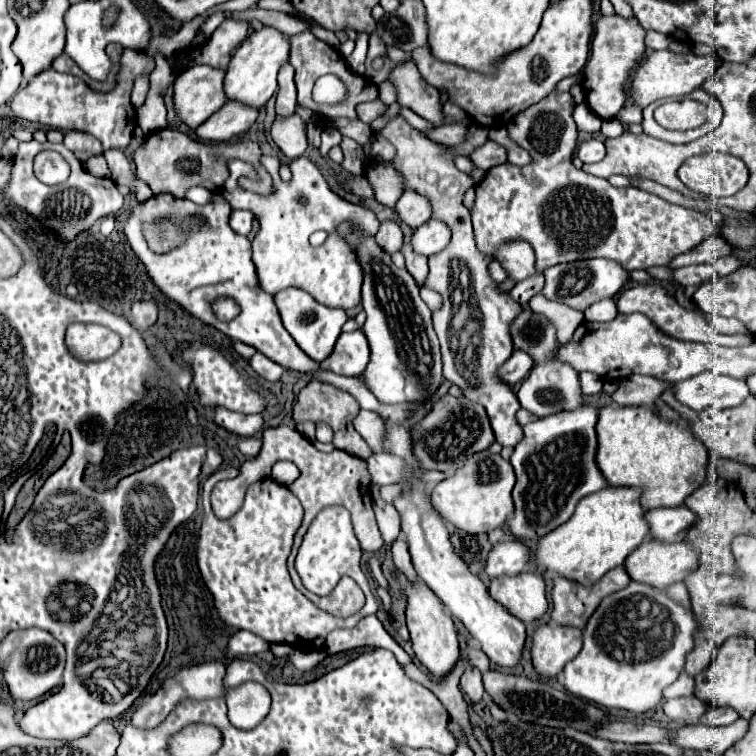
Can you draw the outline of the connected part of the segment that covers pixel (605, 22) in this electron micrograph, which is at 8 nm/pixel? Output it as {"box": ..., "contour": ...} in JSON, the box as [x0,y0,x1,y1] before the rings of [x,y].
{"box":[582,14,646,120],"contour":[[[600,14],[598,20],[594,22],[590,56],[582,74],[584,78],[582,88],[586,92],[586,104],[600,118],[610,120],[624,108],[624,102],[628,96],[626,82],[630,80],[630,72],[632,68],[636,68],[636,64],[640,64],[640,60],[646,54],[644,36],[646,36],[646,30],[638,24],[636,18],[622,18],[618,14],[612,14],[612,16]]]}

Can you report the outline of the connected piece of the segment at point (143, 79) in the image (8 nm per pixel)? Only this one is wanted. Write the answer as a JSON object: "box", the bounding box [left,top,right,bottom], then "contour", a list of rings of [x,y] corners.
{"box":[132,76,148,108],"contour":[[[140,76],[134,84],[134,92],[132,92],[132,104],[138,108],[144,104],[146,100],[146,94],[148,94],[148,76]]]}

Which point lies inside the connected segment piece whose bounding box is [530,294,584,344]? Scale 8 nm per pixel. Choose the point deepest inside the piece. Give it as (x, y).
(566, 320)

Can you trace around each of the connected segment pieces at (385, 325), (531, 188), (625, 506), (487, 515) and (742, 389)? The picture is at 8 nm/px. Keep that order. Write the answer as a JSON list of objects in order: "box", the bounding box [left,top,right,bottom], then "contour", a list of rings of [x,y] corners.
[{"box":[340,224,444,404],"contour":[[[348,224],[340,226],[340,234],[356,248],[360,266],[364,268],[362,306],[368,314],[364,334],[370,342],[370,362],[364,378],[374,396],[384,404],[426,402],[430,394],[444,380],[442,354],[436,332],[432,328],[432,314],[418,294],[418,286],[408,270],[398,270],[390,256],[376,244],[374,238],[360,236]]]},{"box":[470,92,720,272],"contour":[[[552,92],[508,124],[512,140],[532,156],[532,162],[524,166],[524,176],[520,172],[522,166],[508,164],[506,150],[492,140],[470,154],[474,166],[482,170],[490,168],[484,180],[476,184],[474,205],[470,210],[476,244],[484,254],[492,254],[492,248],[514,238],[534,248],[538,272],[584,258],[610,258],[620,262],[626,270],[638,270],[668,266],[672,258],[692,250],[708,238],[708,234],[720,232],[720,226],[714,224],[708,214],[670,204],[634,186],[614,188],[604,178],[576,170],[572,152],[576,150],[578,132],[572,110],[574,100],[570,94]]]},{"box":[534,488,648,586],"contour":[[[604,488],[596,496],[586,496],[576,508],[576,516],[538,540],[534,562],[538,570],[552,570],[576,584],[592,586],[608,570],[622,566],[626,556],[648,536],[638,488]]]},{"box":[430,450,514,534],"contour":[[[484,450],[470,456],[464,462],[464,468],[458,468],[452,476],[438,482],[430,492],[430,500],[436,512],[444,520],[454,524],[458,530],[464,530],[468,534],[480,534],[504,526],[506,520],[512,516],[514,512],[510,496],[512,488],[514,488],[512,464],[504,460],[500,454]]]},{"box":[672,372,750,412],"contour":[[[700,372],[688,380],[676,382],[672,386],[672,392],[680,404],[696,412],[702,412],[706,408],[724,410],[724,408],[740,406],[744,398],[750,396],[750,390],[744,380],[736,380],[712,372]]]}]

